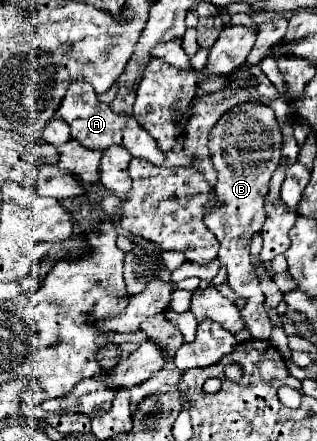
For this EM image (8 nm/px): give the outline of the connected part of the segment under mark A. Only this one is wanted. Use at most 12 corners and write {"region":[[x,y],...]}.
{"region":[[72,82],[54,118],[86,148],[124,146],[156,166],[190,166],[184,152],[162,154],[130,116]]}

